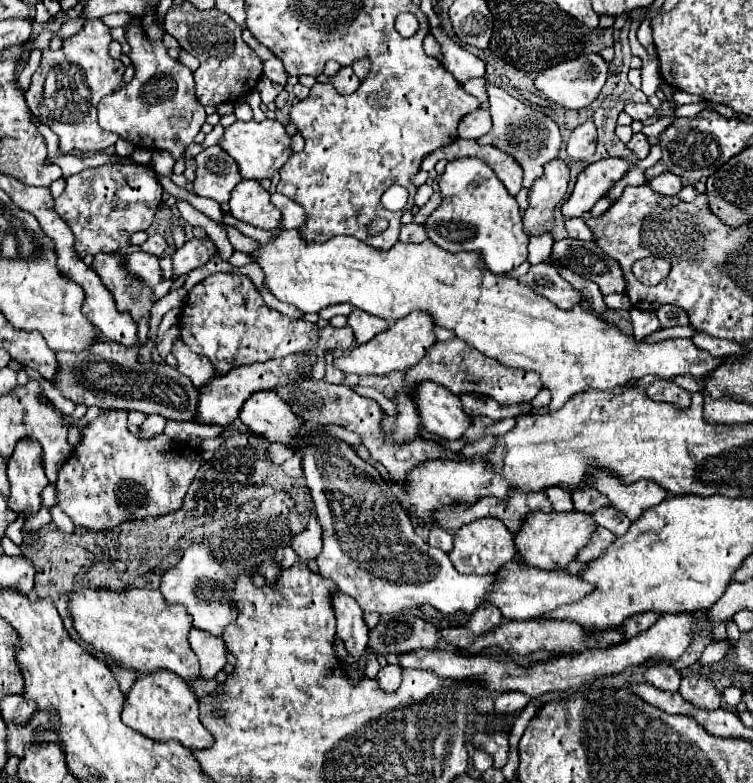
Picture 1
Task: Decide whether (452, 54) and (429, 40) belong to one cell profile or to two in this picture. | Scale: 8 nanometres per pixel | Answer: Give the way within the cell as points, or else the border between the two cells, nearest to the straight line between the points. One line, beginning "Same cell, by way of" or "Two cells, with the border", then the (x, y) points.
Two cells, with the border (430, 32), (441, 44), (443, 53), (442, 63)

